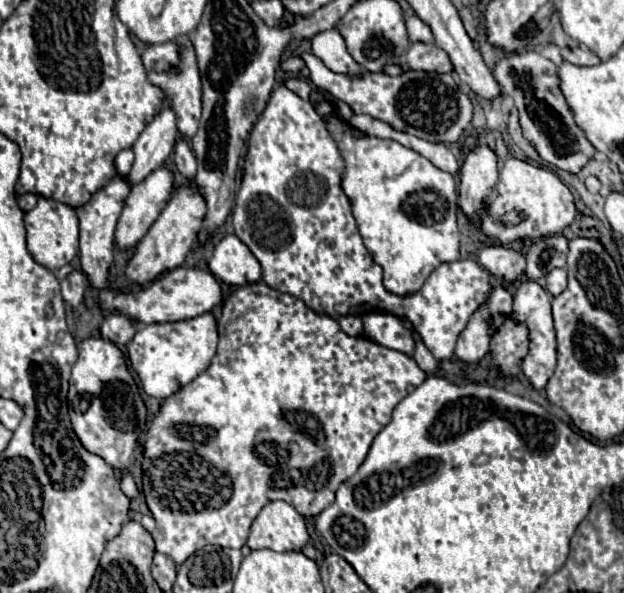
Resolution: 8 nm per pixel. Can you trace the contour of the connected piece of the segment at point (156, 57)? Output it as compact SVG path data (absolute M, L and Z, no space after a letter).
M147 45L147 49L141 53L141 59L149 71L171 71L171 67L179 67L181 63L181 45Z

